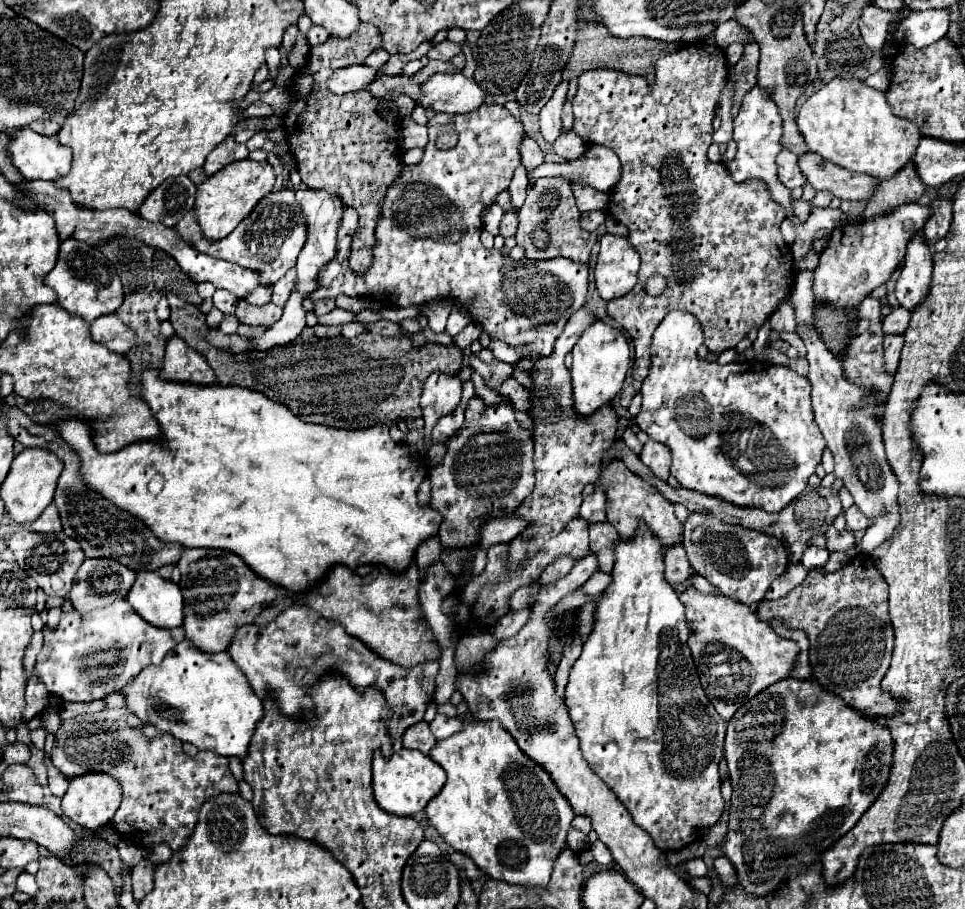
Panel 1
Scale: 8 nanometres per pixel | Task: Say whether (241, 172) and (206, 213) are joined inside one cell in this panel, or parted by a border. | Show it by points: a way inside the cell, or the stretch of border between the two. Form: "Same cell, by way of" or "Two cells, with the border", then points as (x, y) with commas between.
Same cell, by way of (222, 189), (214, 209)

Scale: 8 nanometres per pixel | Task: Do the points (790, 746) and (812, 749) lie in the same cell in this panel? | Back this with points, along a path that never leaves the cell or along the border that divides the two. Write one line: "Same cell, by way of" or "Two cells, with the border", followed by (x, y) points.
Same cell, by way of (790, 760)

